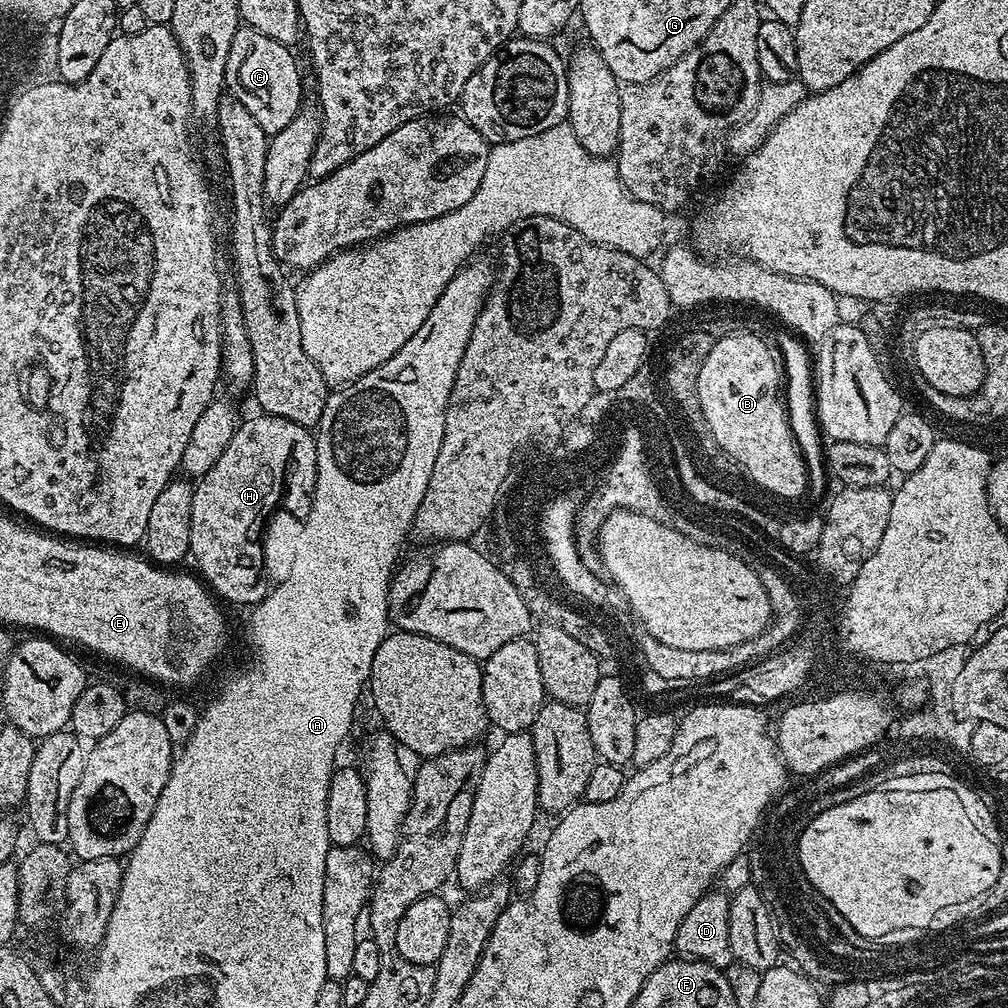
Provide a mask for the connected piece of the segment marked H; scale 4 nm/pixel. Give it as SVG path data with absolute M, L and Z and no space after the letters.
M267 414L255 415L237 427L222 458L218 458L218 462L210 466L206 475L195 481L192 489L188 547L191 559L196 559L195 571L202 577L203 583L221 601L229 600L232 604L248 604L247 606L259 604L266 595L266 588L260 585L260 576L265 575L264 529L272 513L277 511L279 504L276 503L279 502L280 495L284 492L283 511L303 522L314 506L314 490L318 478L315 435L294 422L286 422L286 418Z

